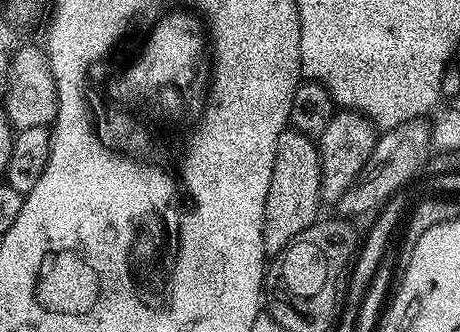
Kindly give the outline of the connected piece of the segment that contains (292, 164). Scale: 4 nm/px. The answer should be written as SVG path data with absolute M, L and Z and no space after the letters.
M289 128L278 136L278 148L274 160L274 176L270 180L270 192L266 196L264 213L264 249L269 255L279 255L289 244L317 221L316 214L322 207L322 168L320 147L309 135Z

